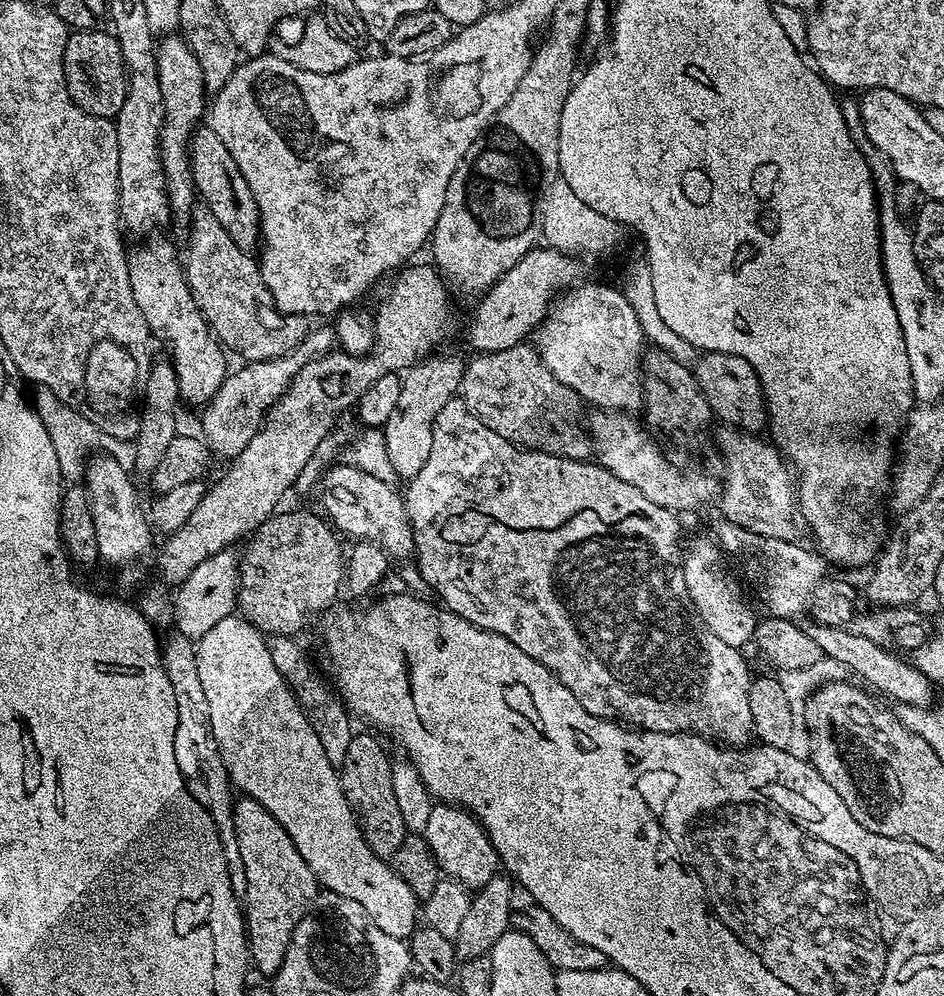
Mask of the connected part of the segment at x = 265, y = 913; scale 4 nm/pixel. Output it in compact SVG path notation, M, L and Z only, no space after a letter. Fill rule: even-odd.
M240 798L233 803L232 817L234 818L234 830L237 834L238 851L244 863L246 874L246 888L242 895L242 911L244 923L248 934L248 954L250 964L267 978L275 977L279 972L282 962L286 958L286 952L292 941L292 932L295 931L300 920L308 913L308 909L316 902L318 895L318 881L316 875L306 866L302 854L290 842L290 834L282 830L278 818L266 810L258 802L247 798Z

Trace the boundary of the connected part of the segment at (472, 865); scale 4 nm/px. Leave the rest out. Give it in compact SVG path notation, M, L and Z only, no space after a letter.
M433 803L430 826L422 833L447 879L457 880L469 890L479 890L501 871L500 856L488 837L488 831L476 821L472 813L454 804Z

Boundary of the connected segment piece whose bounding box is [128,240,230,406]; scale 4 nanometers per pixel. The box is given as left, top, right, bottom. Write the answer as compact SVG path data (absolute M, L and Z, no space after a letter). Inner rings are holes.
M152 240L149 244L140 244L136 249L131 249L128 252L128 273L134 302L138 302L142 318L146 318L149 333L168 344L172 351L170 359L178 378L181 401L185 405L206 405L230 372L229 357L196 306L188 278L184 275L181 257L176 257L175 246L164 240Z

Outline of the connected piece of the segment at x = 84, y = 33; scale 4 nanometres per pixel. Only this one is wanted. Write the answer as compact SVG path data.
M76 30L71 33L64 51L64 77L70 98L86 114L115 118L126 102L128 72L122 62L122 50L111 31Z

